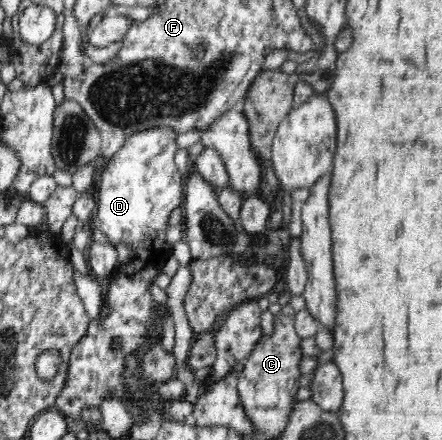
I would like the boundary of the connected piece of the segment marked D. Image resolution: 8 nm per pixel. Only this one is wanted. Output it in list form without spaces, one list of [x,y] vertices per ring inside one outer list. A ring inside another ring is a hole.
[[[164,127],[157,129],[143,130],[141,133],[133,134],[133,137],[127,138],[123,146],[109,159],[101,174],[101,183],[99,184],[99,194],[97,196],[98,206],[97,214],[93,218],[95,229],[99,229],[109,240],[109,244],[125,244],[131,248],[131,260],[117,270],[117,276],[111,276],[107,284],[107,308],[109,314],[107,318],[99,316],[97,320],[91,320],[86,328],[86,334],[83,335],[72,348],[70,358],[68,359],[67,382],[60,390],[55,399],[54,406],[66,418],[81,419],[81,414],[87,408],[99,408],[103,398],[107,394],[113,394],[125,404],[129,410],[131,418],[135,424],[147,422],[147,410],[143,410],[131,392],[131,384],[125,382],[125,358],[134,350],[145,348],[153,336],[157,336],[157,302],[153,299],[149,291],[149,284],[156,282],[157,276],[162,274],[163,266],[167,260],[172,257],[172,246],[167,243],[167,230],[169,227],[169,216],[175,208],[182,207],[185,198],[185,178],[175,165],[175,152],[177,144],[175,139],[177,132]],[[113,338],[119,338],[120,347],[115,349],[111,346]]]

